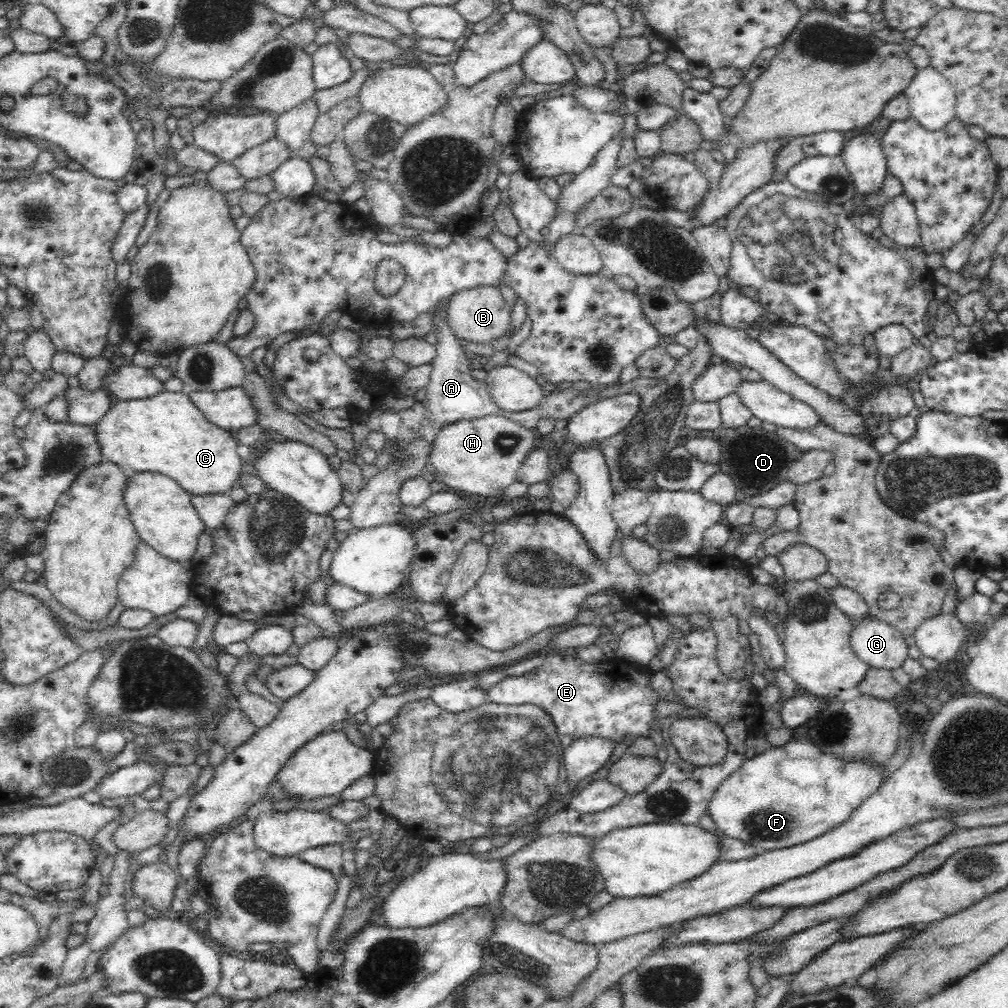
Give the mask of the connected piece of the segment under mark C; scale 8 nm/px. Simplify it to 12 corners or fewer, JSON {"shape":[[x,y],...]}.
{"shape":[[188,391],[114,401],[106,461],[192,495],[229,494],[243,460]]}

